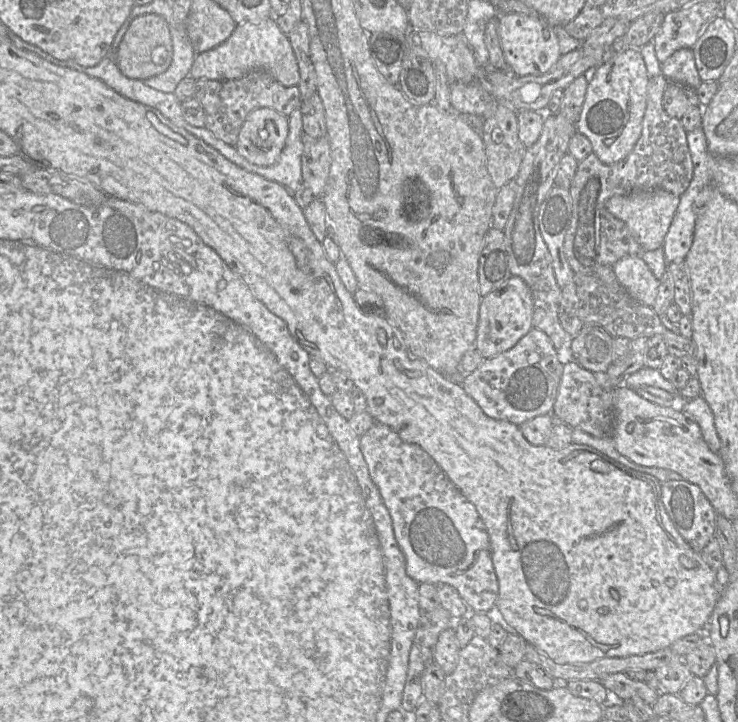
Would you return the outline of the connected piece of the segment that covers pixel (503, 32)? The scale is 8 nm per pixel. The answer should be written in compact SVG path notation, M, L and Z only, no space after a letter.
M501 14L498 18L498 35L508 69L515 75L545 74L561 56L555 26L539 15Z

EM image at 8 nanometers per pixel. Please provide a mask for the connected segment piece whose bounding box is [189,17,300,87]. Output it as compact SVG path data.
M275 17L260 22L237 24L226 41L208 51L196 54L189 76L194 79L230 80L240 78L256 69L269 72L286 87L298 85L300 81L299 67L293 48L287 35L276 23Z

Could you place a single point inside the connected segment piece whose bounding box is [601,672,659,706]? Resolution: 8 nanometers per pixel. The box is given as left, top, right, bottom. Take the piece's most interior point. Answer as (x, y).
(619, 684)

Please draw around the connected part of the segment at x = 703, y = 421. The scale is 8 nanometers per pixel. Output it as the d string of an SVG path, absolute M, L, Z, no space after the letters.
M696 396L686 402L682 412L691 417L700 426L703 438L708 447L715 453L721 449L721 442L715 427L714 414L703 396Z

